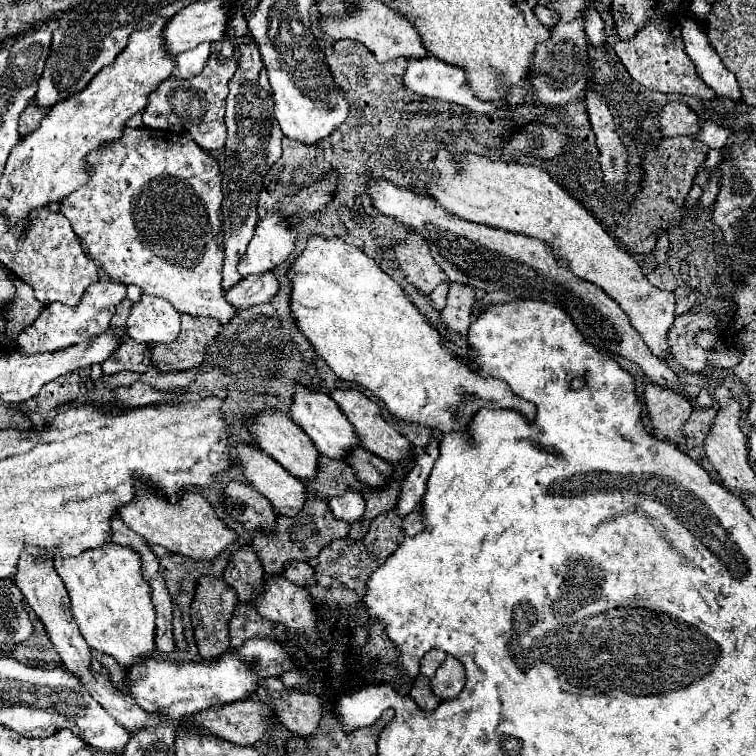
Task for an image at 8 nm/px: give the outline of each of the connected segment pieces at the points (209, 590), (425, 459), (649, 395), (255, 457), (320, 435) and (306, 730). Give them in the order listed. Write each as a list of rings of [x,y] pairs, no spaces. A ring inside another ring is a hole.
[[[209,576],[197,580],[197,598],[193,598],[191,622],[193,622],[195,642],[197,642],[201,658],[213,660],[219,654],[223,654],[223,652],[229,650],[229,628],[227,628],[227,622],[229,622],[229,618],[233,614],[235,604],[237,604],[237,594],[223,580],[209,578]]]
[[[433,438],[425,446],[425,450],[415,458],[413,470],[403,480],[401,496],[399,496],[399,504],[397,504],[397,512],[399,514],[409,514],[419,504],[419,500],[423,498],[425,488],[427,488],[425,486],[427,478],[429,478],[431,468],[433,468],[433,464],[435,464],[437,458],[439,458],[439,442]]]
[[[647,384],[645,388],[645,410],[653,428],[671,442],[681,442],[681,430],[693,412],[689,400],[669,388]]]
[[[237,442],[235,444],[237,448],[237,454],[239,454],[239,464],[243,468],[243,476],[247,478],[247,482],[259,490],[275,508],[277,514],[285,514],[285,516],[295,516],[303,504],[305,504],[305,496],[307,496],[307,490],[305,486],[293,478],[279,462],[273,462],[273,458],[269,458],[269,454],[261,452],[259,448],[251,446],[251,444],[245,444],[245,442]]]
[[[295,382],[295,394],[293,394],[293,404],[291,404],[291,418],[293,418],[293,422],[301,430],[305,430],[305,434],[309,434],[309,438],[317,446],[319,454],[325,454],[329,458],[343,460],[343,456],[351,448],[355,448],[359,444],[353,426],[341,414],[339,406],[329,398],[329,394],[323,394],[319,390],[305,390],[305,386],[301,386],[301,382]]]
[[[265,678],[257,684],[255,696],[273,706],[275,716],[297,736],[311,736],[321,720],[321,702],[313,694],[295,692],[279,678]]]

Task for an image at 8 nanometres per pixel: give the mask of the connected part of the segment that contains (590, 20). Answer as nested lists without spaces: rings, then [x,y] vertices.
[[[597,10],[593,12],[587,12],[587,36],[589,36],[589,42],[593,48],[601,46],[601,40],[605,38],[605,30],[603,30],[603,20],[599,16]]]

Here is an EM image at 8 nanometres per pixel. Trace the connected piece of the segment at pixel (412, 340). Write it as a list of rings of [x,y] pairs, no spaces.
[[[311,234],[305,250],[291,264],[287,278],[291,282],[291,314],[299,332],[309,340],[317,356],[323,358],[339,378],[357,382],[371,390],[395,416],[419,426],[439,428],[441,432],[461,430],[469,422],[465,412],[467,394],[473,394],[477,400],[491,402],[491,408],[513,408],[523,412],[527,418],[535,416],[535,406],[515,396],[507,382],[497,378],[479,378],[465,360],[447,350],[439,342],[441,334],[413,306],[401,286],[357,246],[347,244],[341,238],[321,238],[319,234]]]

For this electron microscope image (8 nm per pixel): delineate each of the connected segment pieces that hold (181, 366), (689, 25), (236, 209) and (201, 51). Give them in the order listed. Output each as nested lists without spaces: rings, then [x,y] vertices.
[[[181,314],[181,334],[169,344],[151,346],[152,364],[161,372],[187,370],[205,360],[205,346],[217,336],[219,322],[215,318],[193,318]]]
[[[683,20],[681,34],[685,42],[685,52],[695,62],[703,82],[707,82],[717,96],[739,100],[741,92],[737,78],[723,66],[721,58],[717,58],[713,46],[709,46],[709,40],[705,38],[705,30],[695,20]]]
[[[235,44],[237,58],[237,74],[229,80],[229,96],[227,96],[227,142],[225,142],[225,168],[223,168],[223,248],[225,248],[225,264],[223,264],[223,288],[231,288],[241,280],[237,272],[237,262],[245,254],[249,240],[253,238],[257,226],[257,196],[261,192],[263,176],[267,170],[281,158],[281,128],[273,118],[273,100],[267,90],[259,84],[259,72],[263,68],[261,54],[257,44]]]
[[[199,44],[197,48],[191,48],[187,52],[181,52],[177,56],[177,74],[179,78],[193,78],[203,72],[207,58],[211,56],[211,44]]]

